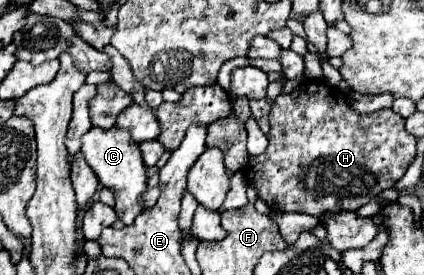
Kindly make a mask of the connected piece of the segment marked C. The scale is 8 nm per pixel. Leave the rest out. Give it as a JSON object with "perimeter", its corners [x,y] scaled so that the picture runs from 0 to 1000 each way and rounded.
{"perimeter":[[[217,462],[198,498],[193,498],[193,556],[208,585],[208,600],[222,615],[231,636],[236,665],[245,680],[259,680],[274,716],[274,782],[292,818],[311,818],[321,782],[335,767],[335,738],[325,716],[344,695],[344,600],[335,585],[325,520],[307,505],[307,476],[288,476],[278,462],[241,476],[236,462]]]}

